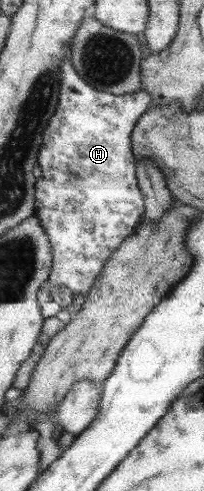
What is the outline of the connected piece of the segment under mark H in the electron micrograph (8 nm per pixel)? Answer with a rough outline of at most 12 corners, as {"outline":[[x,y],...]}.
{"outline":[[65,57],[38,160],[47,287],[86,295],[144,222],[153,97]]}

